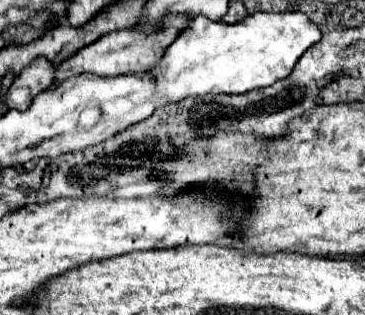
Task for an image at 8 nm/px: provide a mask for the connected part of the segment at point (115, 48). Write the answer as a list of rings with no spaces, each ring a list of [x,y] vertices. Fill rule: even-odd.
[[[167,16],[163,20],[161,32],[157,32],[153,36],[133,36],[133,30],[111,32],[109,36],[101,36],[101,40],[81,48],[81,52],[77,52],[75,56],[71,56],[69,60],[65,60],[63,64],[59,64],[55,68],[55,80],[53,80],[51,88],[59,86],[63,80],[75,76],[75,74],[81,74],[81,72],[91,72],[91,74],[99,74],[99,76],[117,76],[117,74],[131,74],[137,70],[149,70],[161,58],[159,56],[161,50],[165,50],[187,24],[189,24],[187,16]]]

